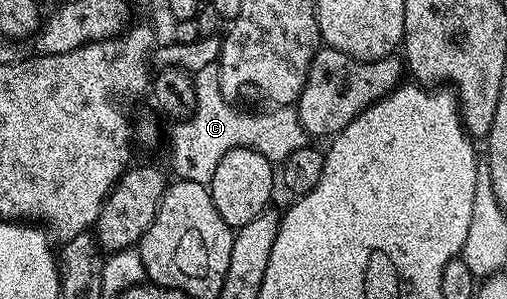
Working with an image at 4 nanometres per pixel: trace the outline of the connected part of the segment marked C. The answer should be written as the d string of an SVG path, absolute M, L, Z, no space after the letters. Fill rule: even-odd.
M217 65L203 67L203 71L193 77L193 82L197 106L191 116L174 124L177 125L173 129L177 146L169 153L169 161L180 180L208 186L215 175L215 167L219 167L219 159L232 149L254 149L268 161L280 163L291 151L299 151L299 147L307 144L307 134L303 123L299 123L296 108L269 107L266 113L244 113L236 109L234 102L223 95Z

